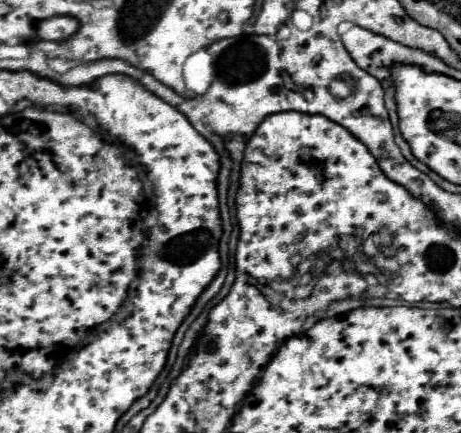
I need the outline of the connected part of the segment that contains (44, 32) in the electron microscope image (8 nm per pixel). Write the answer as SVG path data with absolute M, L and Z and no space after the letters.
M52 17L38 23L38 39L60 41L68 39L78 29L78 21L72 17Z

